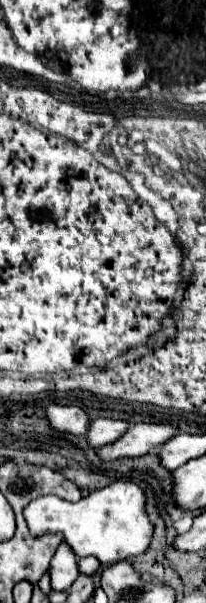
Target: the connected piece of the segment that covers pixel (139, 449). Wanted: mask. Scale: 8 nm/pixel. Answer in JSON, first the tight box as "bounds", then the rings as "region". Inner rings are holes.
{"bounds":[97,423,177,461],"region":[[[137,423],[131,425],[115,443],[103,445],[97,451],[101,461],[115,461],[119,457],[139,457],[151,453],[151,449],[161,447],[171,435],[177,435],[177,429],[171,425],[157,423]]]}

